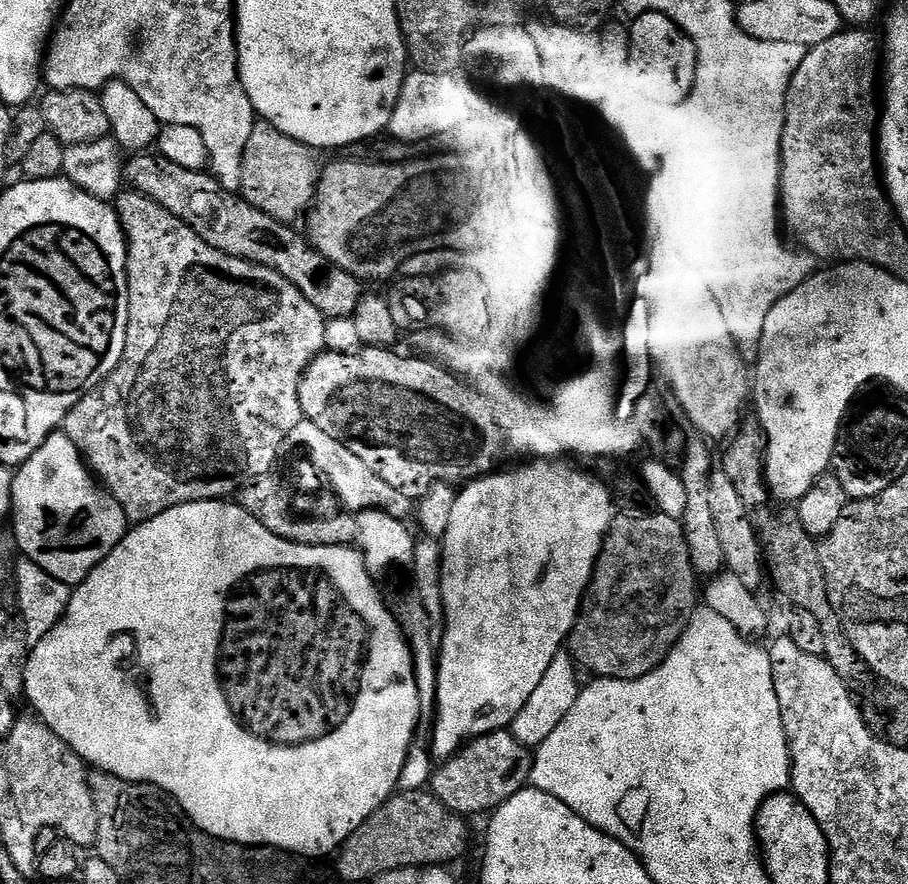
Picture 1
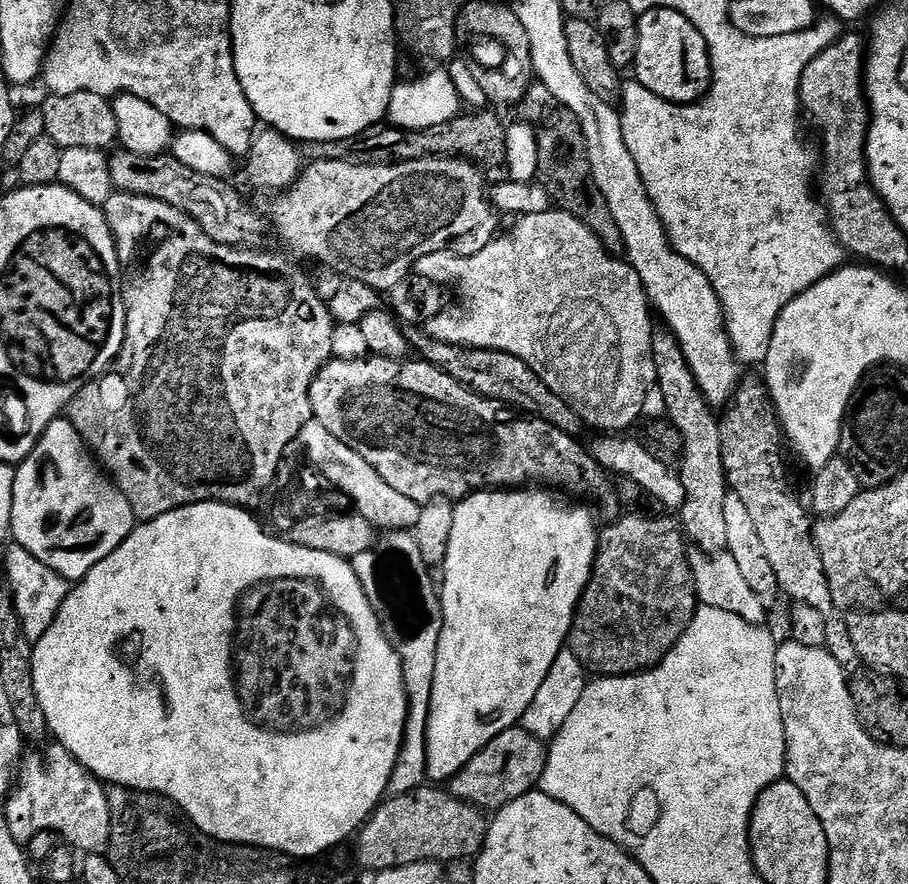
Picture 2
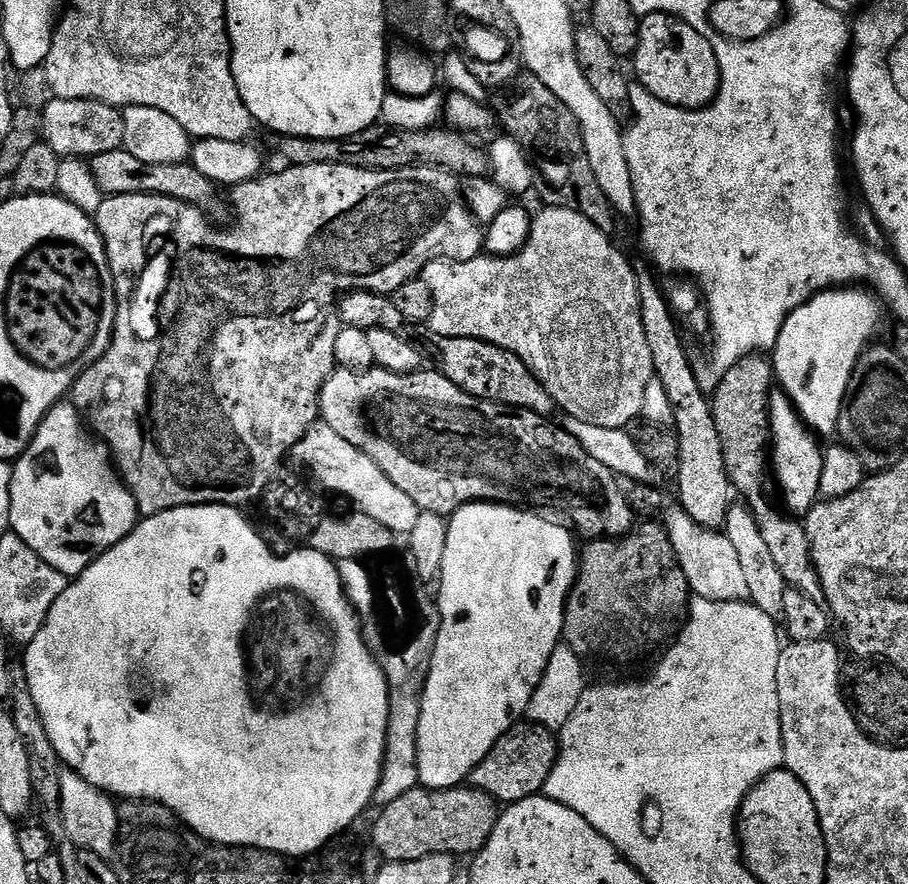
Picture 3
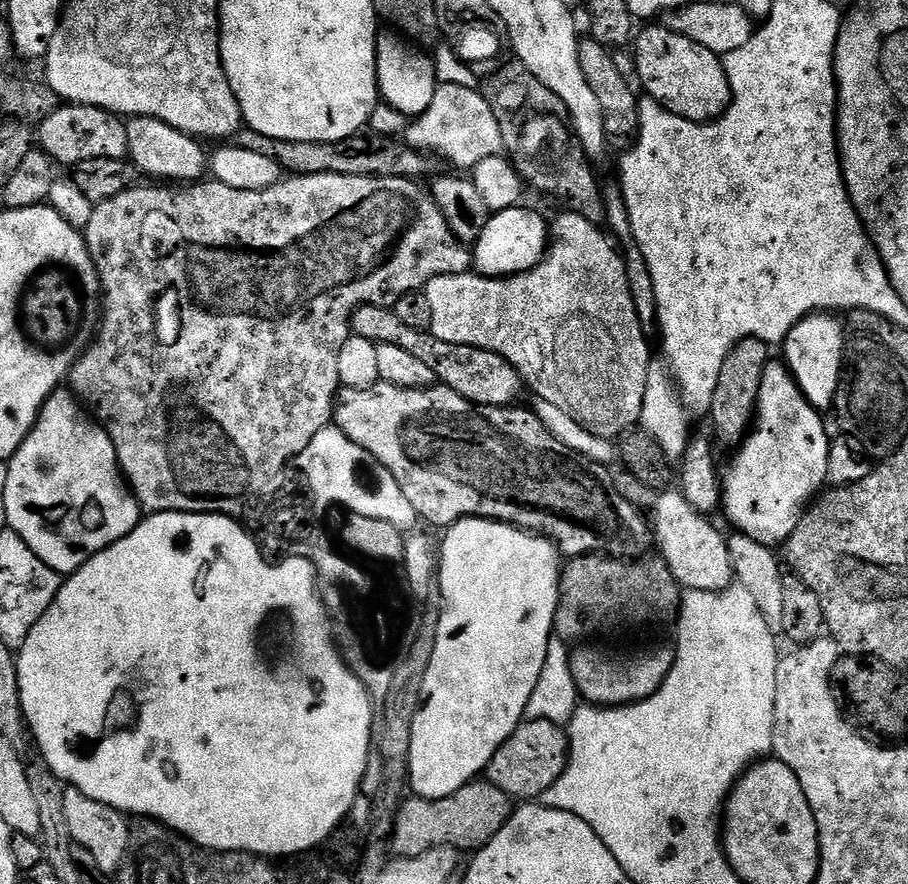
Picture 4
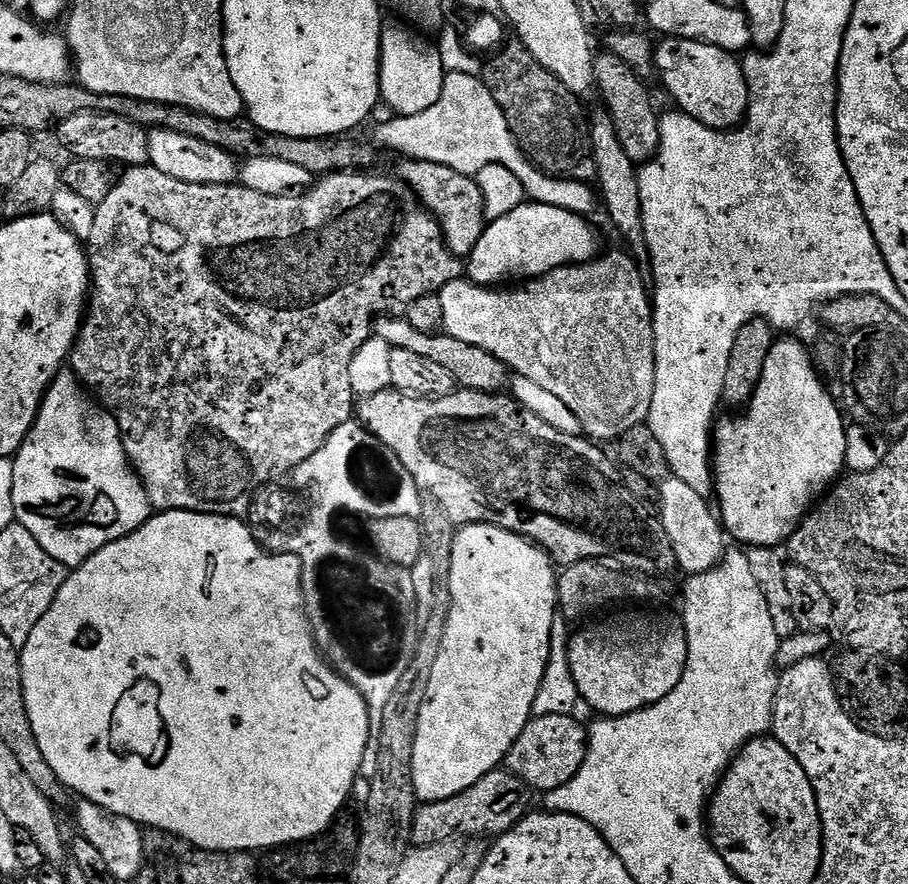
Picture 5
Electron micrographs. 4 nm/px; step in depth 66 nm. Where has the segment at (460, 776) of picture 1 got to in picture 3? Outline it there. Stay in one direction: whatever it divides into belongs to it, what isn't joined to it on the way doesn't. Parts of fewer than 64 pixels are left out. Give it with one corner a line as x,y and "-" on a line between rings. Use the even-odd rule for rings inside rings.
531,722
517,723
505,736
498,738
498,742
492,747
490,754
486,754
486,758
482,758
482,762
478,762
478,766
470,777
471,787
478,789
479,792
485,792
504,806
517,804
519,800
525,800
531,796
539,796
544,791
546,778
550,778
550,770
554,770
557,751
557,737
549,729
537,728

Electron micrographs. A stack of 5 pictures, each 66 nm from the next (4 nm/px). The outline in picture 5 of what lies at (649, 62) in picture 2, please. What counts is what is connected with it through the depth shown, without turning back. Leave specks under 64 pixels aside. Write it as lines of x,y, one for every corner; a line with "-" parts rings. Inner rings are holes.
664,38
654,48
654,69
660,75
666,91
672,95
679,111
685,116
702,122
707,128
731,130
743,121
748,114
748,84
744,80
744,69
735,55
718,46
703,44
697,40
677,40

